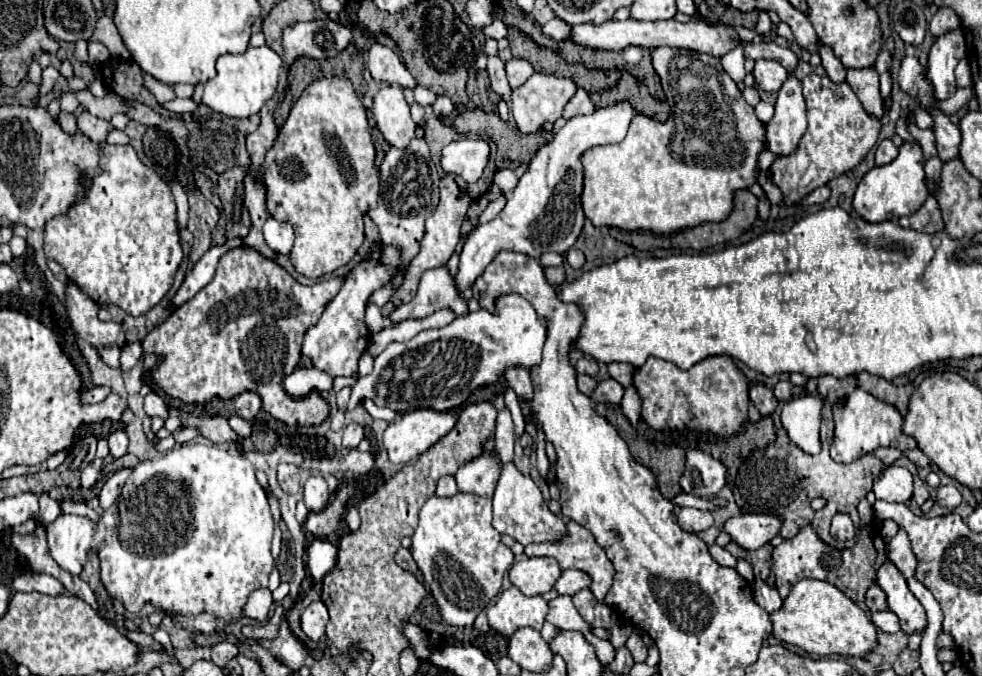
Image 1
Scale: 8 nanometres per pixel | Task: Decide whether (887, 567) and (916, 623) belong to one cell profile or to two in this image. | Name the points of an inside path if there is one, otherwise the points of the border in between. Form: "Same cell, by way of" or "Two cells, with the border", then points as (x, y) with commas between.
Same cell, by way of (902, 591), (902, 607)

